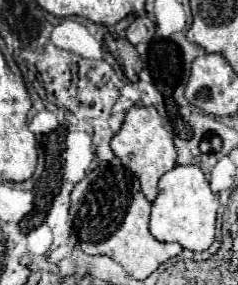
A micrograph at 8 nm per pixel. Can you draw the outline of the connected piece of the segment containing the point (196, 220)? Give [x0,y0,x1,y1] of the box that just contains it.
[149,165,219,253]

